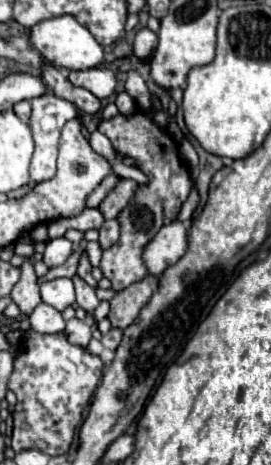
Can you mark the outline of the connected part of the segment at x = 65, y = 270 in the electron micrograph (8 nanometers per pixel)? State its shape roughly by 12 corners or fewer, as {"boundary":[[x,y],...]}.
{"boundary":[[86,241],[60,267],[48,269],[38,277],[38,283],[46,283],[58,277],[72,277],[78,267],[80,253],[86,249]]}

